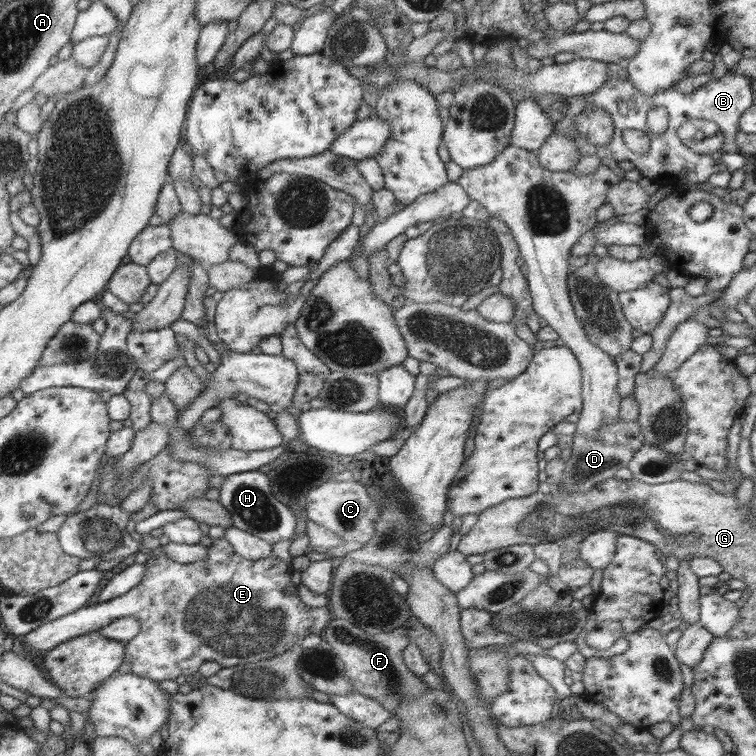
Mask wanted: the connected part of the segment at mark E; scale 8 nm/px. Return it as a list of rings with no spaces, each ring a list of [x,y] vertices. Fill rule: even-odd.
[[[213,538],[213,543],[207,546],[207,557],[197,562],[179,564],[160,554],[156,558],[147,558],[143,564],[145,571],[143,579],[127,593],[116,598],[99,602],[99,604],[84,605],[81,609],[65,614],[60,618],[45,622],[42,626],[23,635],[23,648],[29,652],[48,651],[50,648],[81,636],[89,634],[117,620],[117,618],[137,618],[139,631],[131,640],[123,644],[124,661],[130,662],[130,671],[143,678],[159,682],[160,680],[175,680],[182,674],[195,674],[197,668],[205,660],[214,660],[223,668],[243,664],[250,654],[257,654],[257,660],[265,660],[276,654],[283,653],[290,646],[299,644],[309,634],[320,634],[331,620],[330,610],[326,607],[309,608],[297,595],[296,586],[291,582],[291,565],[274,556],[259,560],[247,560],[235,554],[232,546],[223,538]]]

